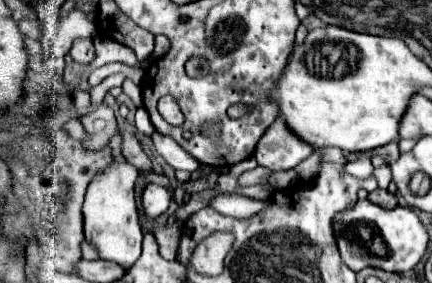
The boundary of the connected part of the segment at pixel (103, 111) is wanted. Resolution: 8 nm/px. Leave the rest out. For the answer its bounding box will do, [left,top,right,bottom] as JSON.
[80,104,118,150]

